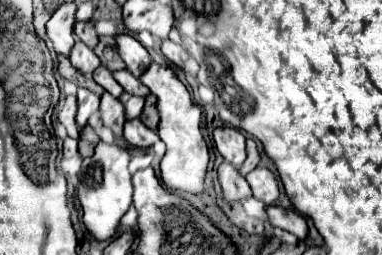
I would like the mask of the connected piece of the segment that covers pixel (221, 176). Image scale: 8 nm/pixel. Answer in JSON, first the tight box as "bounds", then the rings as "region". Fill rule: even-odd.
{"bounds":[218,161,252,203],"region":[[[226,161],[218,167],[218,181],[220,181],[222,197],[224,197],[226,203],[252,197],[250,187],[246,185],[246,179],[238,173],[236,167],[232,167],[232,165],[226,163]]]}

